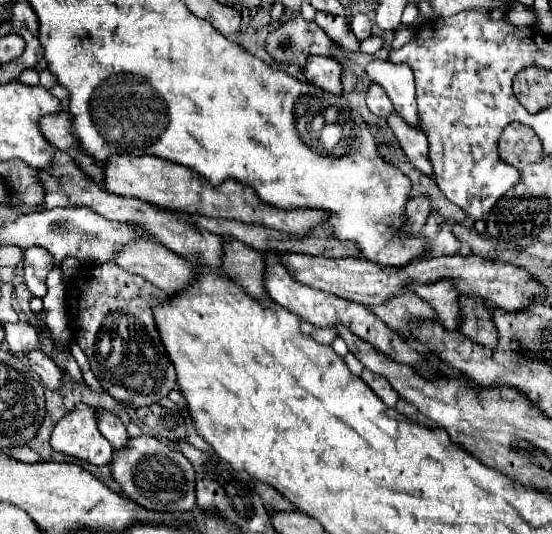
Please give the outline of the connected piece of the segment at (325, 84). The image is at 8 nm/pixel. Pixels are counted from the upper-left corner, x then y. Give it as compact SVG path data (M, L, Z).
M310 55L306 59L306 65L302 67L302 73L304 73L308 83L318 85L324 91L334 93L334 95L342 93L342 83L340 83L342 69L340 69L340 65L332 57Z

